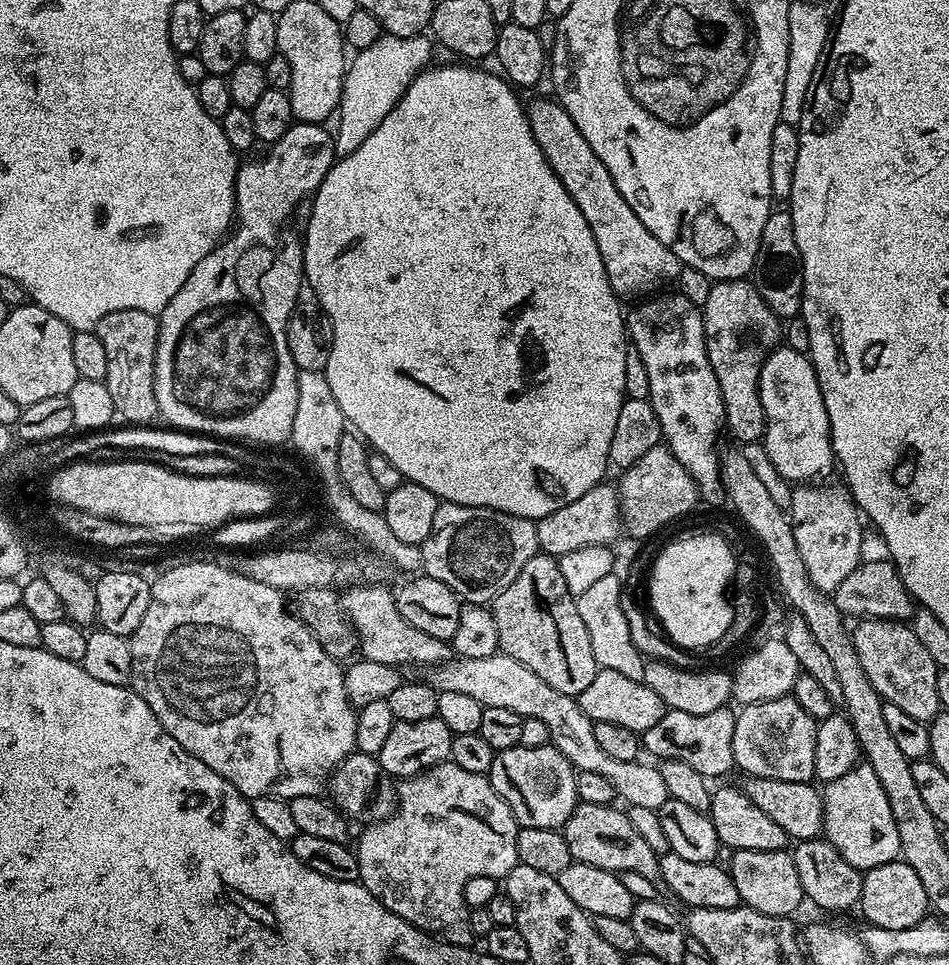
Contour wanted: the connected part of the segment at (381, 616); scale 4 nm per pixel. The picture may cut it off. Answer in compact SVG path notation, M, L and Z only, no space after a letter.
M372 584L369 588L352 586L343 593L342 603L344 615L352 623L358 641L358 652L363 659L383 664L428 664L437 666L453 659L454 653L449 641L439 640L430 634L418 630L418 626L410 626L402 614L398 614L396 597L393 589L383 588L380 584Z

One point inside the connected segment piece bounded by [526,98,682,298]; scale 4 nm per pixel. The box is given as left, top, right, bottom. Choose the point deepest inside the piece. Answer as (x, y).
(636, 263)

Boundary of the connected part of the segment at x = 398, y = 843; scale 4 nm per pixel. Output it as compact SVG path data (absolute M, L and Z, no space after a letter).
M451 762L436 764L417 776L401 779L398 784L398 807L391 816L377 820L363 829L354 851L360 867L359 883L364 885L386 910L398 914L418 930L435 936L446 944L469 947L474 937L464 901L466 882L479 876L503 878L510 874L516 859L518 825L510 806L494 790L492 781L482 774L470 774Z

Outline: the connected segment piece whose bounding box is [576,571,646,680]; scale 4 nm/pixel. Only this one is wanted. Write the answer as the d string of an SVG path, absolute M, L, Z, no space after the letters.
M615 571L606 574L606 578L601 578L576 597L578 614L586 626L586 634L590 634L590 650L594 650L597 665L606 670L618 670L618 674L625 678L643 680L646 657L635 646L630 636L630 625L622 614L621 587L621 577Z

